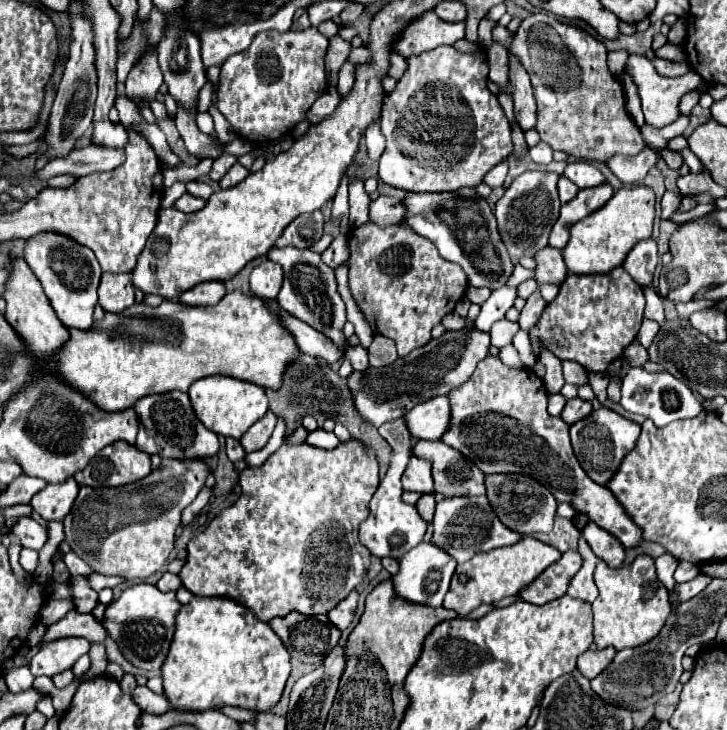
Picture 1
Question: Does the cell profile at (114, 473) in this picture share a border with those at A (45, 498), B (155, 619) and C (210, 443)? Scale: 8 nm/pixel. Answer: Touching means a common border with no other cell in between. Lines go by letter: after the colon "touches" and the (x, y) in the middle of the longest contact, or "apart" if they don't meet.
A: touches (76, 481)
B: apart
C: touches (142, 450)

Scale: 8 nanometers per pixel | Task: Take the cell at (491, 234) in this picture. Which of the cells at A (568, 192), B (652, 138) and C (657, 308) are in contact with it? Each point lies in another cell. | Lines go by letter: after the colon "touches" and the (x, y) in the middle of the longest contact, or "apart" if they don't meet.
A: apart
B: apart
C: apart

